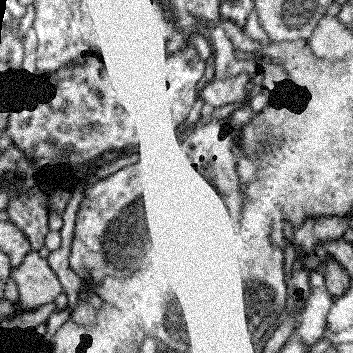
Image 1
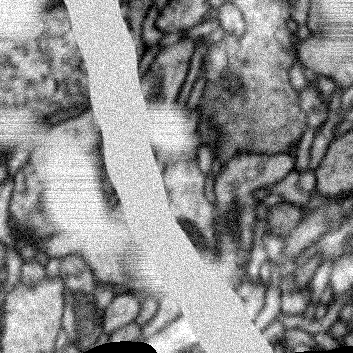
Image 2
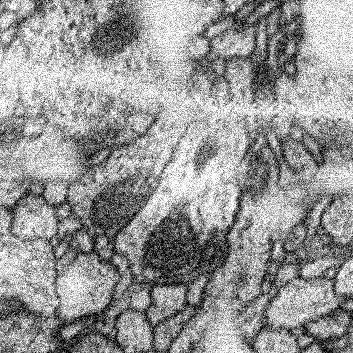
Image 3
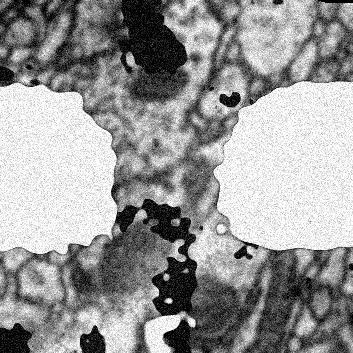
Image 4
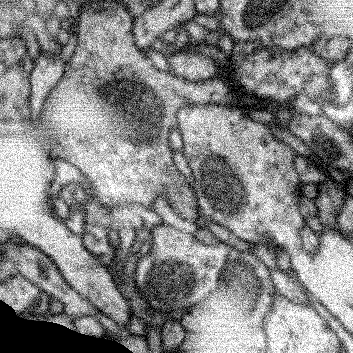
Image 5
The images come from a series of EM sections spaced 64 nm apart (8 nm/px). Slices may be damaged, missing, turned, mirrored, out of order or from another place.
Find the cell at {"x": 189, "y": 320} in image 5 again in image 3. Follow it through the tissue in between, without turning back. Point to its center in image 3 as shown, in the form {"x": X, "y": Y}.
{"x": 170, "y": 298}

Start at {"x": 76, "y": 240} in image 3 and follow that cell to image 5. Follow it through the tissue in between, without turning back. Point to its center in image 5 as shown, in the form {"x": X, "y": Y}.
{"x": 285, "y": 286}

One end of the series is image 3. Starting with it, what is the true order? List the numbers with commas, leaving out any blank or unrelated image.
3, 4, 2, 1, 5

